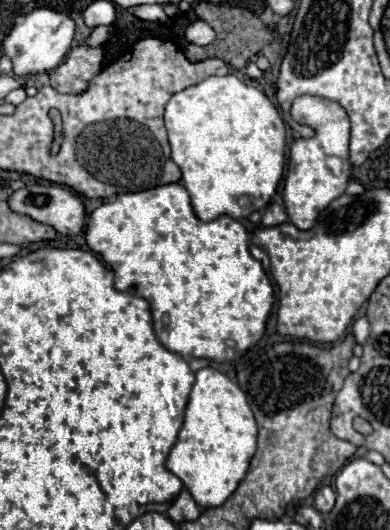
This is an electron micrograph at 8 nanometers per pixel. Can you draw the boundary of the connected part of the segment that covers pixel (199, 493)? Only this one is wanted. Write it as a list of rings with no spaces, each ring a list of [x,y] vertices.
[[[204,367],[196,371],[196,383],[184,411],[184,425],[168,455],[166,467],[182,479],[194,501],[202,507],[222,505],[244,479],[256,451],[256,421],[244,391],[224,373]]]

